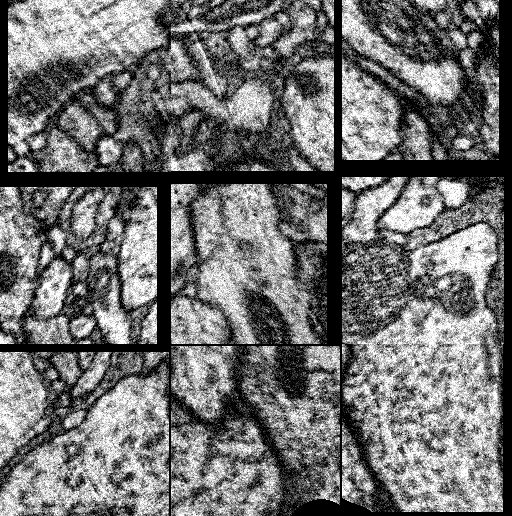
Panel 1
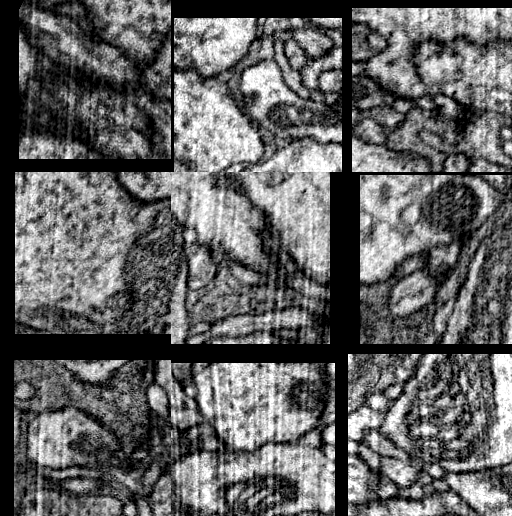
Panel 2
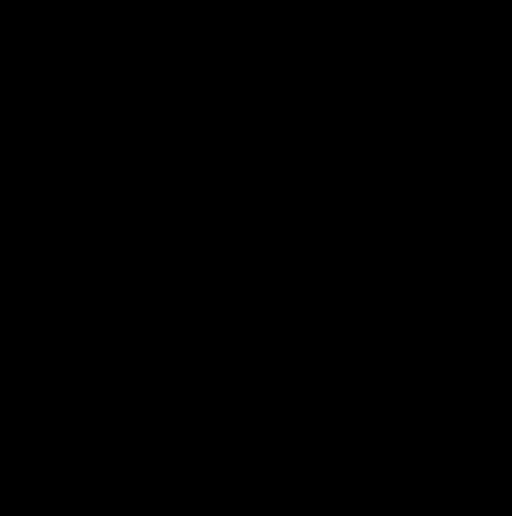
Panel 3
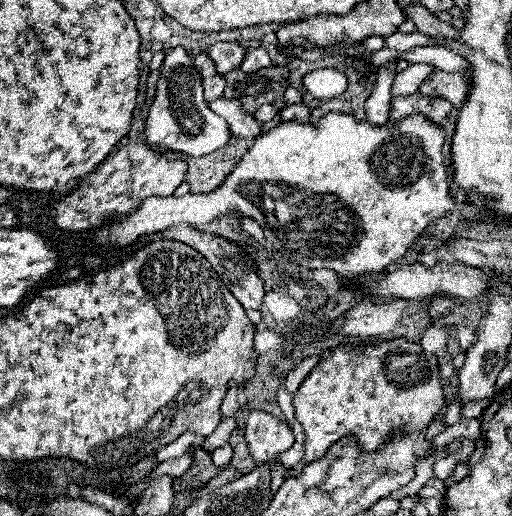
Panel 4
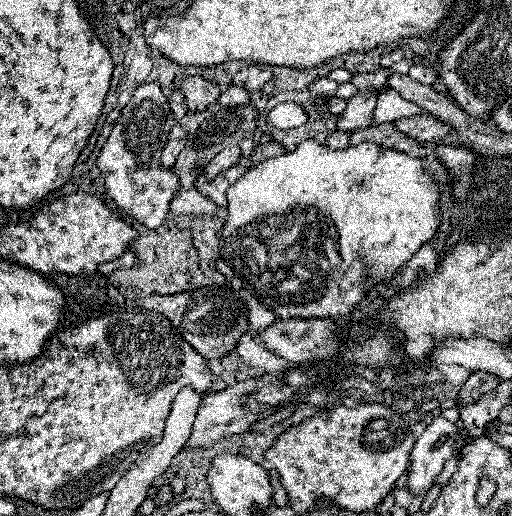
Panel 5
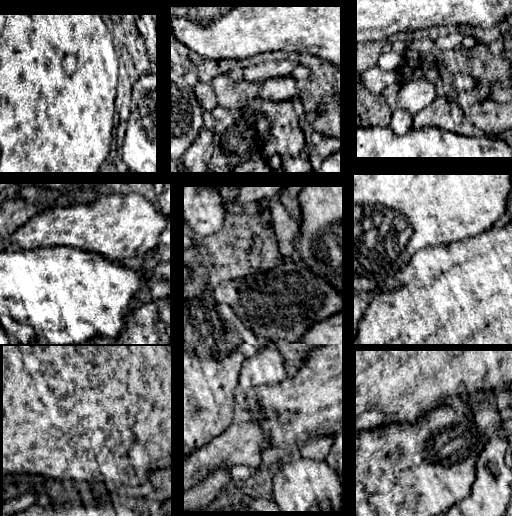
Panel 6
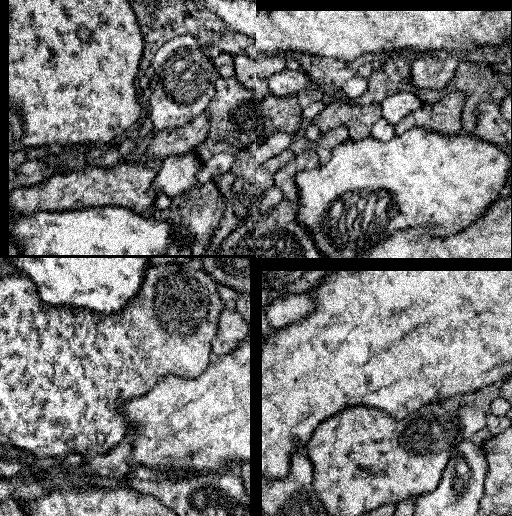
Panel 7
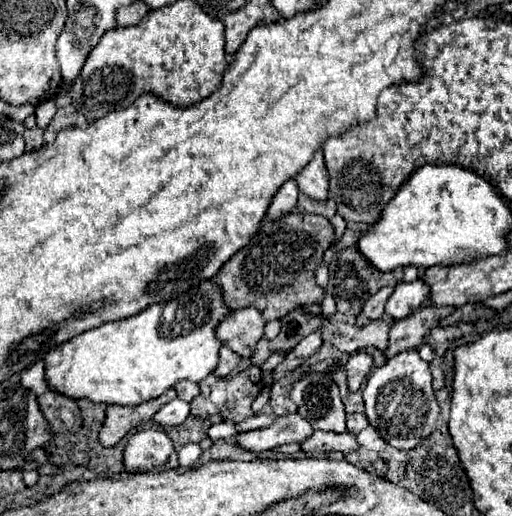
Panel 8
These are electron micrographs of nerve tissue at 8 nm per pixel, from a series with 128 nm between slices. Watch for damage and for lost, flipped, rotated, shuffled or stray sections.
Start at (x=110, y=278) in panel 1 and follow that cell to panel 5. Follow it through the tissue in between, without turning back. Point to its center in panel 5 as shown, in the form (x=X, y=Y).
(x=130, y=155)

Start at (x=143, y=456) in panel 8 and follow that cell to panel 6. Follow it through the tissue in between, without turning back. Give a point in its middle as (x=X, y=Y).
(x=451, y=42)

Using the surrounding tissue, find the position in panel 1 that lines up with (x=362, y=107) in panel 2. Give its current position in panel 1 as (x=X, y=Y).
(x=94, y=280)

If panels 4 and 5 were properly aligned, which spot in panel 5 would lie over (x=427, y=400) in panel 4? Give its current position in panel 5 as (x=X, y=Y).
(x=395, y=450)

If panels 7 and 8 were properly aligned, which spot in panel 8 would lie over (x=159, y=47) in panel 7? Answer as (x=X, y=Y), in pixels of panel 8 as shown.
(x=427, y=434)

